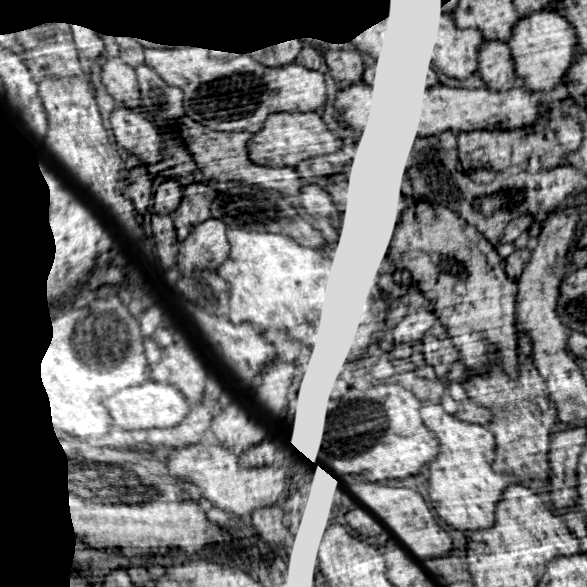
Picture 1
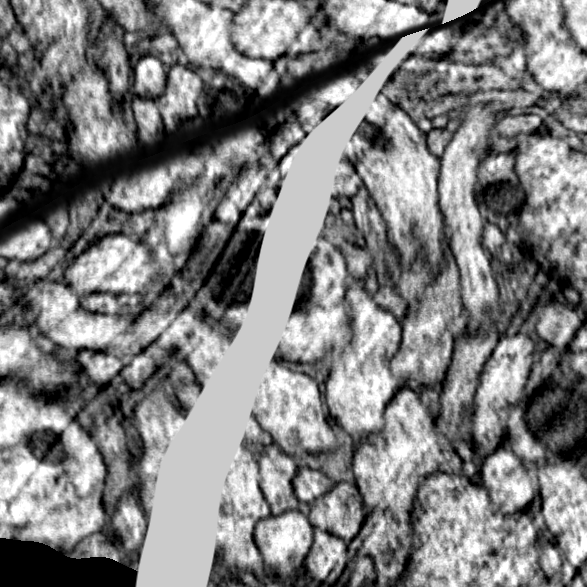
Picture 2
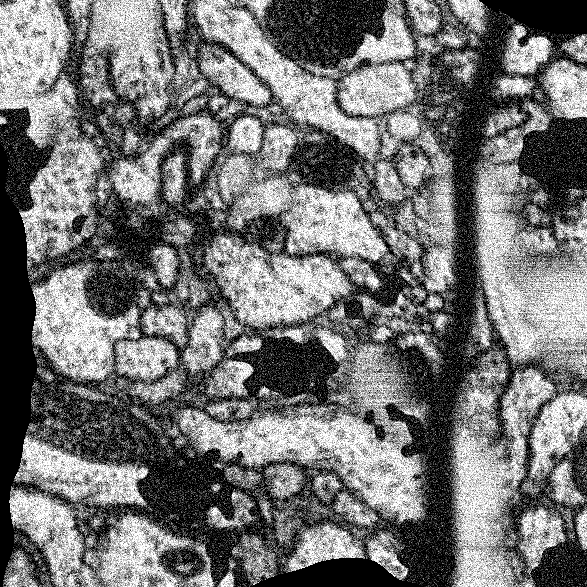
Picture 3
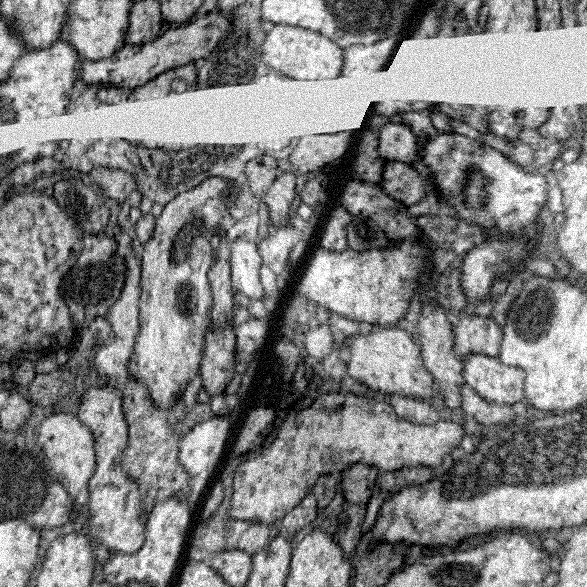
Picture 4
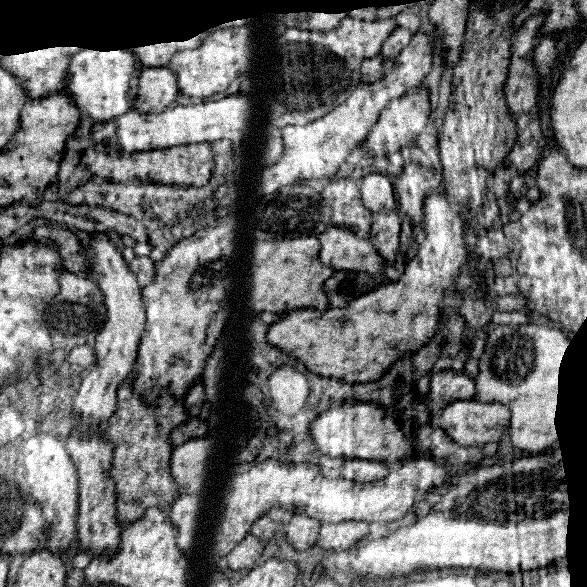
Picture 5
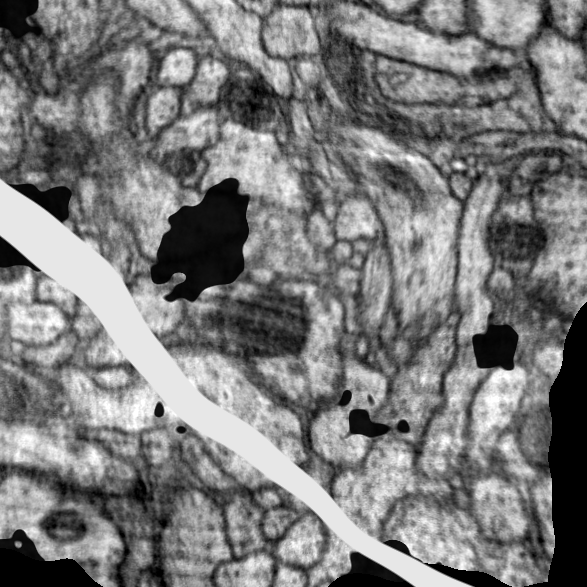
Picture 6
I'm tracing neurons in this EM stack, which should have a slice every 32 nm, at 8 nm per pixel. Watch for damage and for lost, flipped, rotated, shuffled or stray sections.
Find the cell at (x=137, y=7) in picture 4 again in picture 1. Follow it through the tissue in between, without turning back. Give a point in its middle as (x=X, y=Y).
(x=493, y=63)

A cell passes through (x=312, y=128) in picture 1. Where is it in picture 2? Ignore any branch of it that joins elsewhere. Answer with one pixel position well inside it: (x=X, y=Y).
(x=273, y=25)

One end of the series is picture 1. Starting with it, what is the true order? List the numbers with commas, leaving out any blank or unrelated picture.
1, 2, 5, 6, 3, 4

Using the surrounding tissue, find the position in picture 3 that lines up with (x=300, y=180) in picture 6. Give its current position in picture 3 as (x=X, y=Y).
(x=386, y=237)

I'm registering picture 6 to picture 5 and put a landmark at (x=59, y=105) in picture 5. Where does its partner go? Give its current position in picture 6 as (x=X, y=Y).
(x=547, y=36)

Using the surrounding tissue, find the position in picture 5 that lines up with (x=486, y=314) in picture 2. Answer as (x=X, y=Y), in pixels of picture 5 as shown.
(x=82, y=422)

